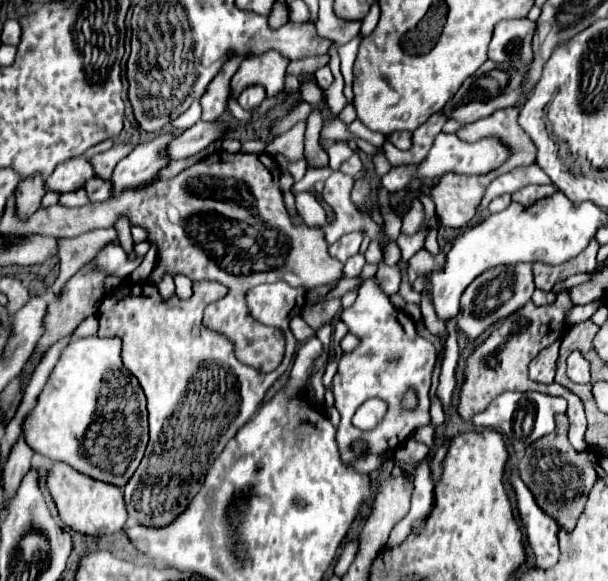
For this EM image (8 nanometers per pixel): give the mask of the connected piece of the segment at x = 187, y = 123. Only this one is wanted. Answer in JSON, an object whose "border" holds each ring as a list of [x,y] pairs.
{"border":[[[196,100],[180,118],[176,118],[174,122],[172,122],[172,126],[176,128],[176,130],[180,130],[180,132],[184,132],[184,130],[188,130],[190,126],[194,126],[198,120],[200,120],[200,114],[202,114],[202,110],[200,110],[200,102]]]}

